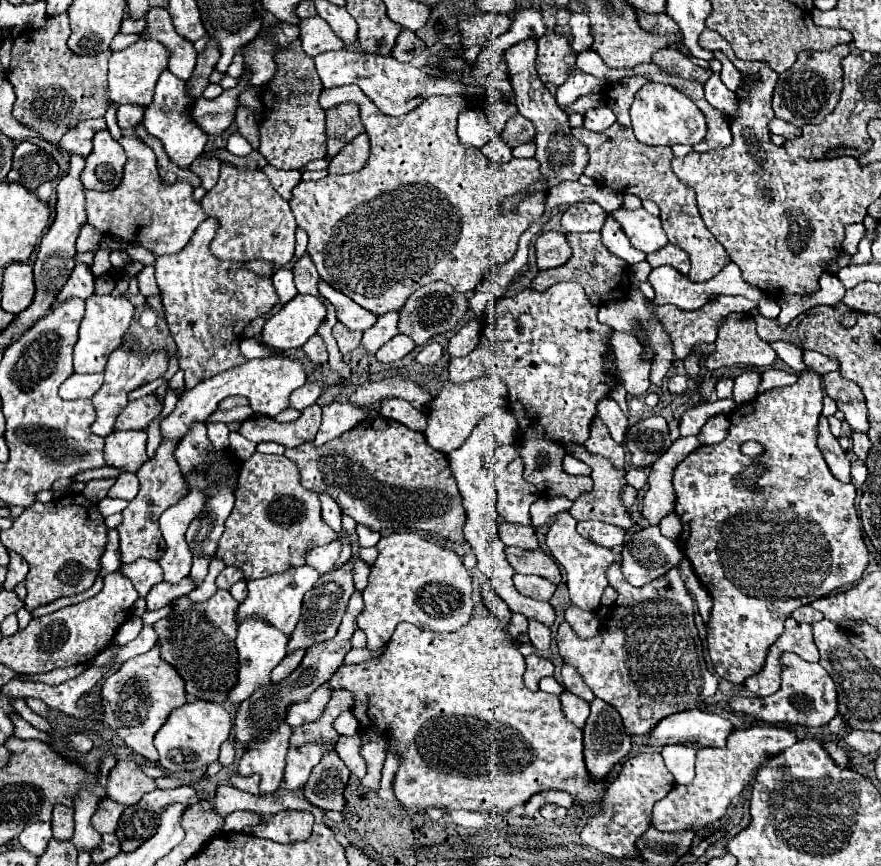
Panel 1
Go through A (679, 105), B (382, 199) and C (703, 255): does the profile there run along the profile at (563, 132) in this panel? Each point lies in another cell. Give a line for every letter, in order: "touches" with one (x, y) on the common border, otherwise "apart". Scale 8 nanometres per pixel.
A: apart
B: touches (539, 167)
C: touches (584, 145)

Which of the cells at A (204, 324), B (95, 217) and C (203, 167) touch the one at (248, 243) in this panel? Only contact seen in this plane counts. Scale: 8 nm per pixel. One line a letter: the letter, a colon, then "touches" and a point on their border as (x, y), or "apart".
A: touches (210, 242)
B: touches (202, 209)
C: touches (218, 178)

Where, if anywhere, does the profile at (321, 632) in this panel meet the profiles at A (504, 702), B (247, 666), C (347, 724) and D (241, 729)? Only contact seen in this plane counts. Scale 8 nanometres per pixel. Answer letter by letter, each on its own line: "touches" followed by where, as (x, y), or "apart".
A: apart
B: touches (286, 645)
C: apart
D: touches (338, 626)

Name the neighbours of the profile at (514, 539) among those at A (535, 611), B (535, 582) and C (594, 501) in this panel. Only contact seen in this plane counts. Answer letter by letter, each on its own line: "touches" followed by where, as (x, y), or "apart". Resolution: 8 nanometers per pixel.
A: touches (499, 535)
B: apart
C: apart

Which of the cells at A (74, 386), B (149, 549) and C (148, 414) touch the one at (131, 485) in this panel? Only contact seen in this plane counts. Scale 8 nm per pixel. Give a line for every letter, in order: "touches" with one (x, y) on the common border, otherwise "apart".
A: apart
B: touches (138, 487)
C: apart

